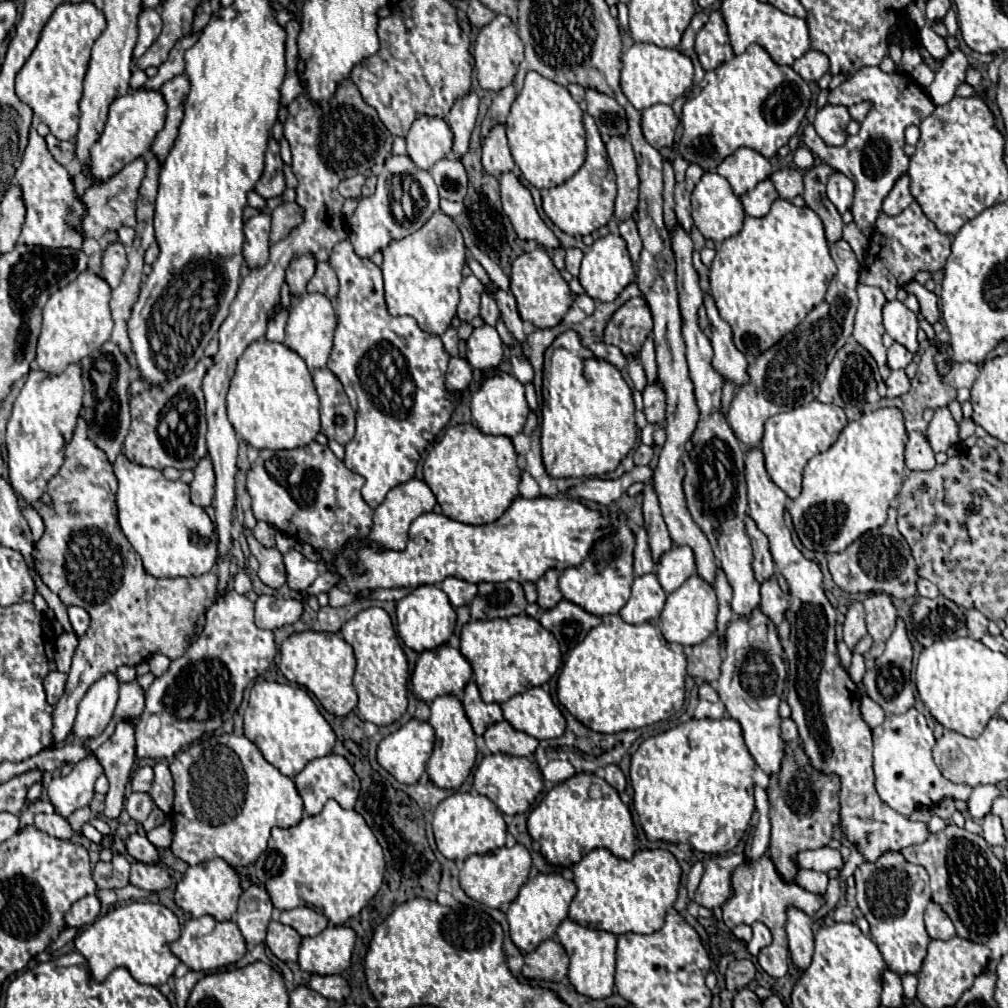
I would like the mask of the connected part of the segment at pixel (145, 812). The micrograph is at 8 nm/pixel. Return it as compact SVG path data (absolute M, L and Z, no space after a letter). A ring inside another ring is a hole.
M133 792L129 798L127 798L127 802L125 802L125 810L127 810L127 814L135 820L135 822L139 822L139 824L143 824L145 820L147 820L147 816L149 816L149 812L153 810L153 800L151 800L151 796L149 794L139 794L139 792Z

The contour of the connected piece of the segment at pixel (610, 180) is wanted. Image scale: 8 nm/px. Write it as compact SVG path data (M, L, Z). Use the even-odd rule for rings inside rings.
M583 114L583 126L587 132L587 158L585 164L579 168L577 174L573 174L567 182L561 186L543 190L543 212L547 218L561 228L565 234L571 236L587 236L595 232L597 228L605 226L613 216L613 202L617 196L616 175L607 160L605 144L597 132L595 120L591 114Z

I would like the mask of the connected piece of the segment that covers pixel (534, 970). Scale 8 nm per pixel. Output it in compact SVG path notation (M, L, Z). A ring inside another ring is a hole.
M549 938L537 946L535 952L525 956L523 976L527 980L547 980L547 982L561 982L567 976L569 956L565 954L563 946Z

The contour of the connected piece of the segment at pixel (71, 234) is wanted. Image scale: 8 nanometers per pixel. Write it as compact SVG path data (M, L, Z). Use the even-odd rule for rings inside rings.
M31 126L29 130L29 144L25 148L13 184L21 188L23 202L27 208L27 218L19 236L21 244L47 246L47 248L73 248L73 250L81 248L83 244L81 214L85 214L85 208L81 206L81 200L75 194L75 186L71 182L69 172L49 154L47 142L43 136L37 134L35 126ZM73 222L77 222L77 230L73 230Z

